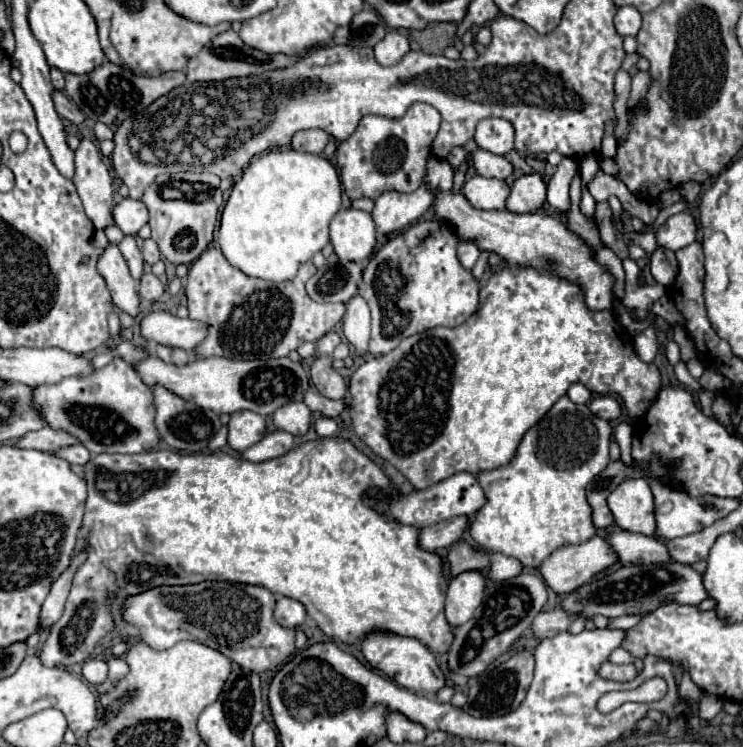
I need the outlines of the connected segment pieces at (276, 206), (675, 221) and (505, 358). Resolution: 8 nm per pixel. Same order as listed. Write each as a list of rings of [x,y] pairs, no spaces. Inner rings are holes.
[[[291,147],[281,151],[269,151],[251,161],[243,171],[241,181],[231,189],[229,201],[223,209],[219,227],[219,247],[225,259],[241,269],[249,277],[269,279],[269,281],[289,281],[297,275],[301,263],[309,261],[317,251],[329,243],[329,221],[341,205],[341,181],[337,179],[335,167],[319,155],[301,153]]]
[[[681,211],[677,215],[671,215],[659,229],[657,229],[657,245],[677,251],[695,241],[697,225],[689,211]]]
[[[515,267],[515,269],[503,269],[499,273],[493,273],[491,279],[483,285],[481,293],[491,293],[491,295],[473,313],[473,317],[469,317],[469,321],[465,321],[463,325],[453,327],[453,329],[449,329],[449,327],[433,327],[433,329],[429,329],[425,333],[405,337],[401,341],[401,345],[397,345],[397,349],[393,349],[391,353],[361,363],[355,369],[355,373],[353,373],[351,381],[349,381],[351,401],[349,401],[347,407],[349,407],[351,421],[353,421],[353,431],[357,433],[357,437],[373,453],[377,453],[381,459],[385,459],[391,465],[395,465],[409,479],[409,483],[415,489],[427,489],[429,485],[435,485],[435,483],[439,483],[439,481],[443,481],[443,479],[447,479],[447,477],[451,477],[453,473],[459,473],[459,471],[469,471],[473,475],[477,475],[477,469],[497,469],[501,465],[507,465],[513,459],[513,453],[517,451],[517,445],[521,443],[521,437],[527,433],[527,429],[531,429],[553,407],[553,403],[561,395],[567,393],[567,389],[573,383],[581,381],[583,385],[587,385],[587,389],[591,393],[597,393],[597,395],[601,395],[601,393],[603,395],[605,393],[619,393],[623,397],[623,401],[625,401],[629,411],[637,409],[637,413],[629,415],[635,421],[645,417],[647,409],[657,399],[657,393],[659,393],[659,387],[661,387],[659,369],[653,363],[643,363],[637,357],[637,353],[633,349],[631,333],[627,331],[627,335],[625,335],[625,329],[619,325],[619,321],[615,321],[611,311],[607,311],[607,309],[605,311],[593,311],[593,309],[589,309],[585,305],[583,289],[577,283],[565,281],[565,277],[557,277],[551,271],[541,271],[541,269],[533,269],[533,267],[521,267],[521,269]],[[429,463],[433,463],[433,471],[425,479],[423,471],[425,471],[425,467]]]

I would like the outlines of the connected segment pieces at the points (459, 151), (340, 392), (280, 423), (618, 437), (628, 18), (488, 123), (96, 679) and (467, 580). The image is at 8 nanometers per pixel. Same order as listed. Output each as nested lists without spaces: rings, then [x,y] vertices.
[[[455,147],[451,153],[449,153],[449,157],[447,157],[447,161],[449,161],[449,165],[453,167],[453,169],[457,169],[465,159],[467,159],[467,151],[463,149],[463,147]]]
[[[317,357],[311,365],[311,381],[321,395],[329,399],[343,399],[347,393],[345,379],[333,369],[331,357]]]
[[[287,403],[275,411],[273,423],[277,429],[301,437],[309,431],[311,411],[305,403]]]
[[[620,422],[614,431],[614,438],[617,441],[620,451],[621,451],[621,460],[626,465],[633,465],[633,459],[631,456],[632,449],[632,428],[627,422]]]
[[[619,7],[615,15],[615,29],[621,37],[635,37],[641,29],[641,13],[637,13],[633,7]]]
[[[499,117],[483,119],[475,131],[475,143],[495,155],[505,155],[513,149],[513,125]]]
[[[87,659],[83,663],[83,677],[93,685],[101,685],[107,679],[107,663],[101,659]]]
[[[465,571],[449,581],[445,615],[455,627],[471,619],[477,605],[481,605],[485,591],[485,575],[481,571]]]

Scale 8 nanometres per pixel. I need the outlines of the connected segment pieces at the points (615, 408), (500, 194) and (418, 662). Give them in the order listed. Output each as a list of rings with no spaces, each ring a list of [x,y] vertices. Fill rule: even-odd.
[[[595,397],[591,399],[589,409],[605,421],[617,421],[621,417],[621,405],[613,397]]]
[[[473,175],[463,185],[461,191],[475,209],[487,209],[487,211],[491,209],[505,211],[505,201],[509,197],[509,185],[505,181],[487,179],[481,175]]]
[[[371,633],[361,643],[361,651],[373,669],[385,673],[389,679],[393,679],[397,685],[409,691],[435,697],[437,691],[441,691],[447,685],[447,677],[439,669],[435,655],[417,639],[397,637],[397,635],[387,635],[387,633]]]

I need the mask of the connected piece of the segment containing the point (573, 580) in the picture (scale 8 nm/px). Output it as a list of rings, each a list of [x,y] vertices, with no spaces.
[[[595,535],[593,539],[589,539],[587,543],[581,545],[567,545],[557,549],[551,557],[547,557],[539,571],[545,579],[545,583],[555,591],[555,593],[573,593],[573,589],[579,589],[581,585],[585,585],[585,581],[591,581],[593,575],[605,571],[607,567],[617,563],[617,553],[613,553],[613,547],[609,545],[609,541],[605,541],[601,535]]]

